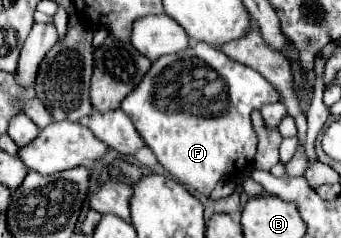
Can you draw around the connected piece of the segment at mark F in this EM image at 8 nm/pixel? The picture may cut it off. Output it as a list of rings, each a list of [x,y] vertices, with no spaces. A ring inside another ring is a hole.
[[[193,43],[175,55],[155,59],[137,85],[123,101],[123,113],[133,121],[145,145],[155,153],[157,161],[185,187],[209,195],[217,181],[233,171],[243,171],[257,153],[257,135],[251,125],[251,111],[263,103],[279,101],[277,91],[251,67],[231,61],[225,53],[207,43]]]

